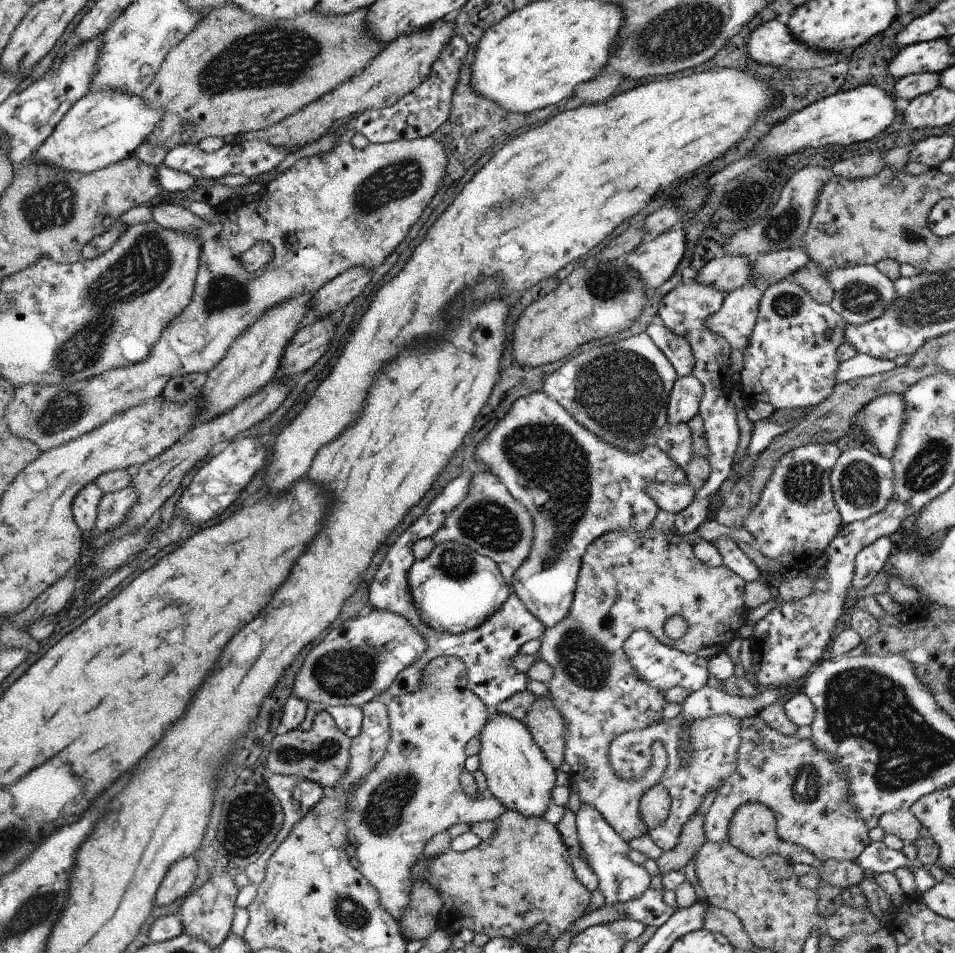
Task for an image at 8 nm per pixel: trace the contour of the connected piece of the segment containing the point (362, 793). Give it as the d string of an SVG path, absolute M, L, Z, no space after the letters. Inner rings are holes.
M455 656L433 658L431 661L427 662L425 669L423 670L423 681L421 682L419 689L402 696L395 696L388 704L385 704L387 706L388 714L390 715L391 723L391 740L389 742L387 754L375 767L375 770L360 785L355 785L349 793L348 844L353 844L356 847L355 857L361 861L362 865L361 869L358 870L361 870L365 878L380 890L381 905L384 906L398 922L399 918L402 916L402 912L408 910L411 899L411 890L413 888L411 866L415 865L416 860L423 854L426 842L428 842L436 833L444 832L444 830L447 830L450 826L454 826L456 823L466 822L472 825L473 823L482 821L495 821L501 814L508 812L507 808L503 806L498 798L471 799L466 796L465 792L462 792L462 786L460 786L459 778L464 770L464 760L466 760L464 746L466 746L466 742L468 742L470 738L479 736L489 717L488 707L483 703L483 699L468 686L467 670L468 666L461 658Z

